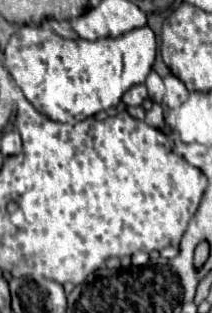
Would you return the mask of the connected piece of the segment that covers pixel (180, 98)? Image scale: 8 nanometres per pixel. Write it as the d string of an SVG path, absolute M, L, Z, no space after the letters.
M175 75L165 77L165 89L167 89L167 93L165 93L163 103L169 107L169 111L175 113L175 111L187 101L187 97L189 97L189 89L187 89L185 83L183 83L181 79L177 79Z

